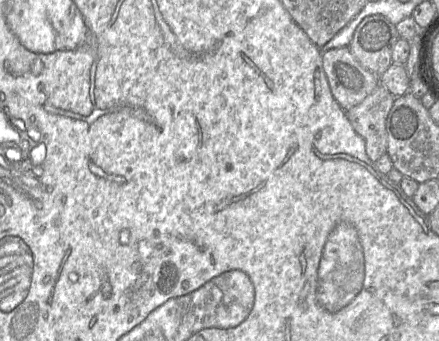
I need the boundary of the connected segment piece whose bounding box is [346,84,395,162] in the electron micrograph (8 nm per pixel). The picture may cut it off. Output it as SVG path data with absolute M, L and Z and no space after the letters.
M379 84L361 103L346 111L355 132L365 141L366 154L376 162L387 153L386 120L395 97Z

